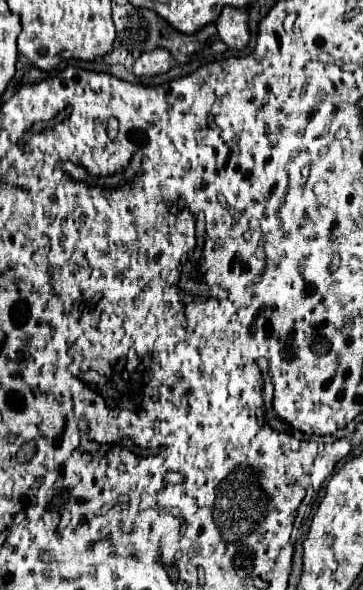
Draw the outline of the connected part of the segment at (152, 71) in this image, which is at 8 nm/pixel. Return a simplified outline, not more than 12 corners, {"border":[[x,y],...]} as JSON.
{"border":[[164,48],[144,52],[134,62],[136,76],[168,72],[172,54]]}

